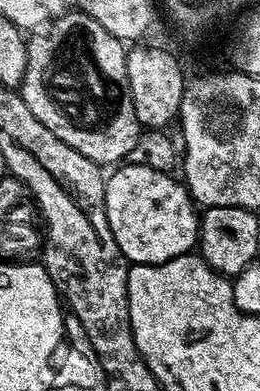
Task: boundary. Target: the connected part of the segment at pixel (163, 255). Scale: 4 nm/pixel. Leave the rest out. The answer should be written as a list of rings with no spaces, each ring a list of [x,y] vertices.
[[[126,162],[111,172],[114,173],[109,173],[106,182],[106,217],[120,250],[130,264],[163,264],[177,256],[187,255],[197,245],[200,216],[185,183],[178,181],[177,184],[170,172],[152,170],[143,164]]]

